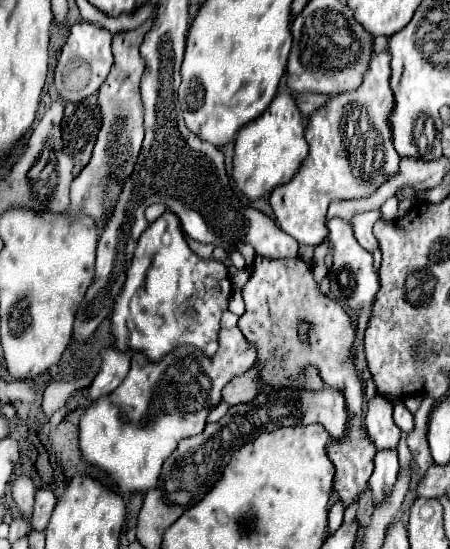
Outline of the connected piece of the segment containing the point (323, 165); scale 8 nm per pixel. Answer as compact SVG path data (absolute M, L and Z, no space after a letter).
M374 54L362 86L350 94L340 94L332 102L308 118L306 142L310 146L306 164L300 166L292 182L280 186L270 196L270 206L280 230L292 236L300 246L316 248L328 240L326 210L334 200L354 200L376 192L394 168L400 156L392 146L390 114L394 96L390 94L390 54Z

